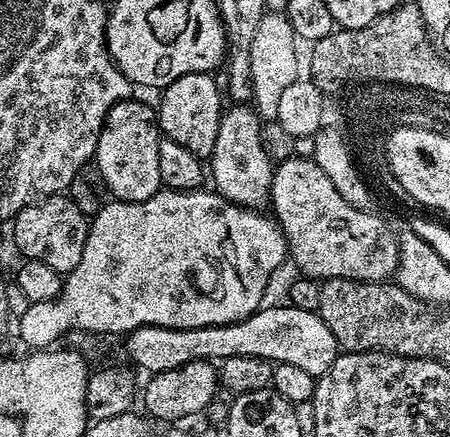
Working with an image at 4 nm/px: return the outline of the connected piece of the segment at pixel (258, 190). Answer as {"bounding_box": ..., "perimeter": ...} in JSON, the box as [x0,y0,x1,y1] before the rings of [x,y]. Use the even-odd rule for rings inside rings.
{"bounding_box":[210,104,273,209],"perimeter":[[[231,104],[221,112],[218,139],[210,156],[210,179],[217,194],[241,207],[258,209],[269,200],[272,187],[273,160],[262,139],[262,121],[247,104]]]}

